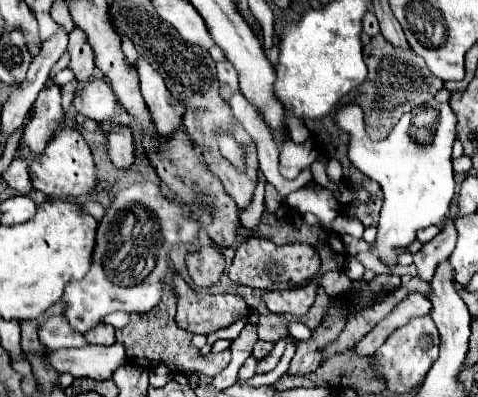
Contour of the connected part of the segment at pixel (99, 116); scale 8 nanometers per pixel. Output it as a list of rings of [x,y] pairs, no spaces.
[[[91,79],[83,85],[83,89],[75,95],[73,107],[77,113],[91,117],[97,123],[109,121],[115,115],[117,99],[113,95],[111,83],[105,79]]]

